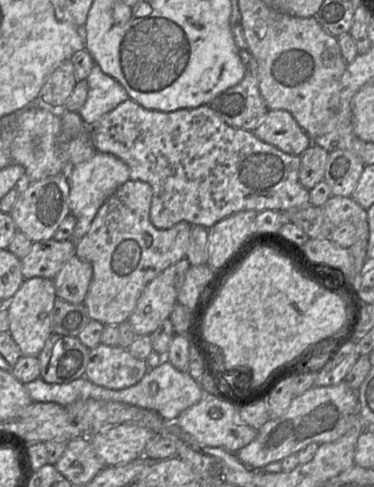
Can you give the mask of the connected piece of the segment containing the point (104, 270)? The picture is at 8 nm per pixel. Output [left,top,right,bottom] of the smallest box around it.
[76,180,192,326]

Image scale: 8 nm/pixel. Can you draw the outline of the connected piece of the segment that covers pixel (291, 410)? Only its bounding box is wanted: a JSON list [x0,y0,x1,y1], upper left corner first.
[236,381,358,470]

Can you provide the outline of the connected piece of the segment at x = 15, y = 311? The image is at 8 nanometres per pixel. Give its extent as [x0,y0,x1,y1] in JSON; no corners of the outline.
[7,277,56,357]

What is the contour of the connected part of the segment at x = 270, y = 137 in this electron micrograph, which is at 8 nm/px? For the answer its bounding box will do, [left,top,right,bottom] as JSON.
[253,110,312,155]

